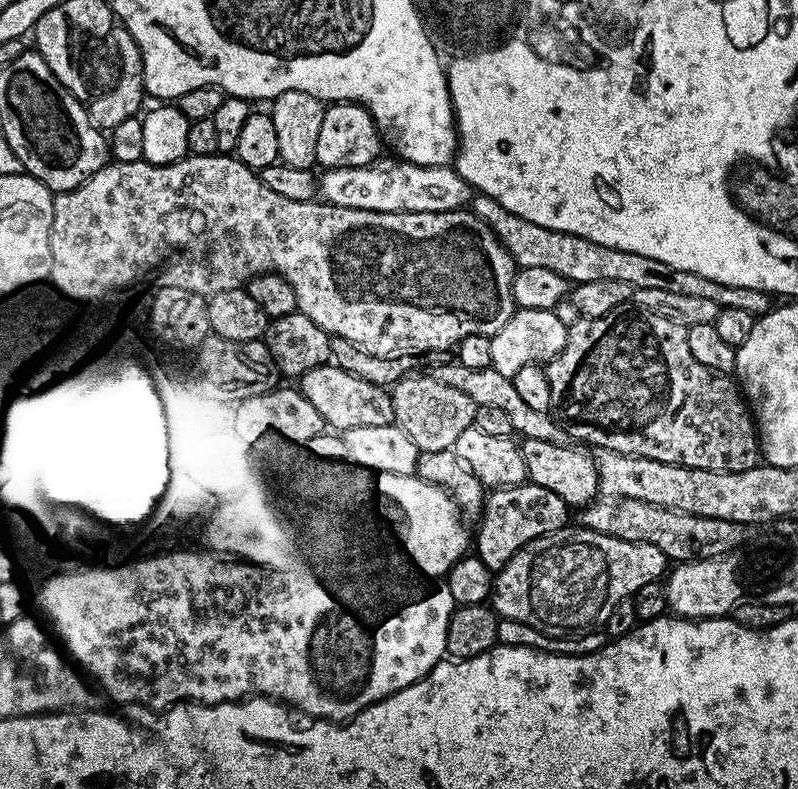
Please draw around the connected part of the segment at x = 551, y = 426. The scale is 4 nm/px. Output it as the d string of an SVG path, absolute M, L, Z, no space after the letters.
M458 362L451 363L440 364L437 368L432 368L430 375L438 378L438 382L446 382L450 386L454 386L454 390L462 390L462 394L470 394L470 398L474 398L477 406L494 406L504 411L510 418L510 422L514 422L514 433L517 437L551 444L569 443L570 437L567 431L549 413L534 410L518 394L518 390L514 390L511 376L498 374L498 370L494 370L492 367L470 370L470 366L462 366Z

